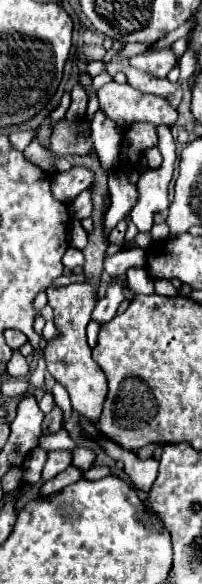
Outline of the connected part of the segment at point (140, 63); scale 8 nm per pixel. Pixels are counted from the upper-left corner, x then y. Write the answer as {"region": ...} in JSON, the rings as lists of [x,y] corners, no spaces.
{"region":[[[170,46],[166,48],[158,48],[158,50],[150,50],[146,54],[138,54],[130,58],[130,64],[138,70],[150,72],[158,78],[166,78],[166,74],[176,66],[176,54],[172,52]]]}

